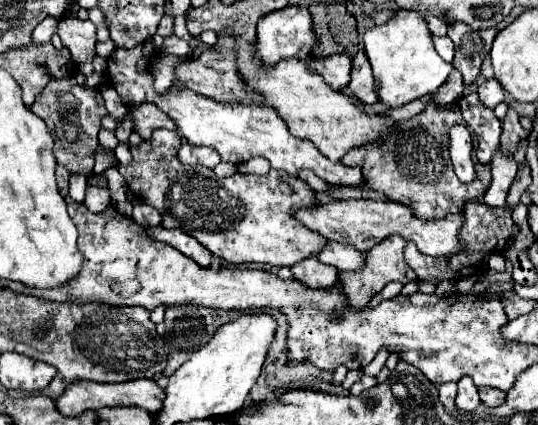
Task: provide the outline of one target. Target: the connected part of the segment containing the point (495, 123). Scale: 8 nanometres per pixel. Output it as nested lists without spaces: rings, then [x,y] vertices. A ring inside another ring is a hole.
[[[476,94],[462,96],[458,100],[458,106],[462,110],[462,116],[464,116],[468,128],[472,130],[472,134],[476,138],[476,158],[482,164],[490,164],[500,146],[500,134],[502,134],[500,120],[494,116],[494,110],[490,110],[478,102]]]

